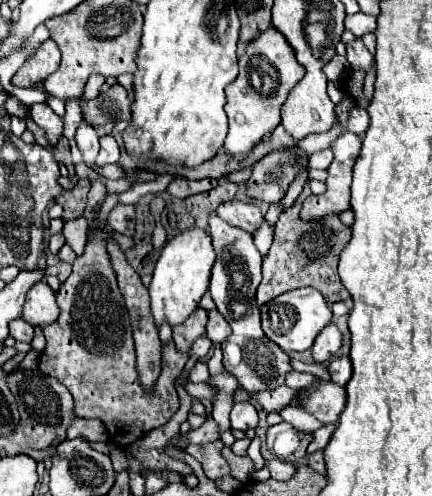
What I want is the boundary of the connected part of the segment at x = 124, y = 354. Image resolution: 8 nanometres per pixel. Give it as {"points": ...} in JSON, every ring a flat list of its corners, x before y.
{"points":[[95,232,85,246,85,254,73,262,71,276,61,284,57,292,57,304,61,308,59,318,53,324,43,328,47,346,39,356,39,370,51,378,57,378,63,386,67,386,67,390,71,392,75,400,75,408,73,408,75,416,101,420,109,432,109,440,121,448,129,448,133,442,137,442,141,436,145,436,153,428,163,426,179,410,175,380,183,372,189,356,179,352,173,340,169,340,167,344,161,344,163,346,161,348,163,350,161,378,157,378,157,386,153,386,153,394,145,394,137,378,135,346,133,346,133,330,129,328,129,314,125,310,125,300,117,286,117,278,111,268,109,254,105,250,105,232]]}

